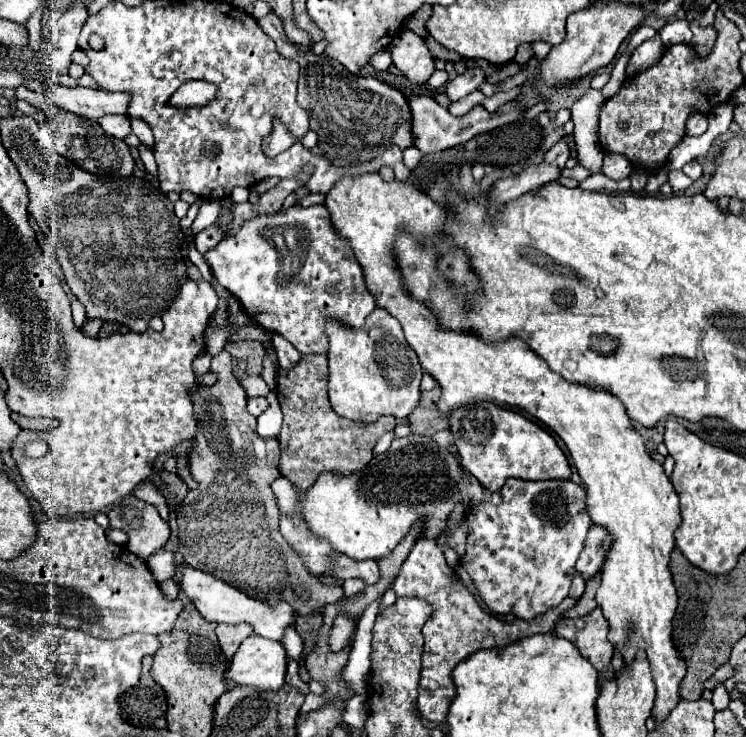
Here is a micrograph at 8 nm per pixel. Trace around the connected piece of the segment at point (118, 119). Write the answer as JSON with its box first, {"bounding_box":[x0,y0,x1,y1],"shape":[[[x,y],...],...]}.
{"bounding_box":[99,114,131,140],"shape":[[[109,114],[109,116],[103,116],[99,120],[99,124],[101,124],[101,128],[107,134],[111,134],[111,136],[115,136],[119,140],[125,140],[125,136],[131,134],[131,122],[127,120],[125,114]]]}

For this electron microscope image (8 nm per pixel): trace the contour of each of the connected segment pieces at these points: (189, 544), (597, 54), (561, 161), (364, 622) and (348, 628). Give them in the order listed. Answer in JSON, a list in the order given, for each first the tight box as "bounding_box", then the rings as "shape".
[{"bounding_box":[177,352,345,616],"shape":[[[221,352],[221,360],[211,362],[211,372],[217,374],[217,382],[213,386],[203,386],[197,382],[193,388],[193,408],[195,408],[195,420],[197,420],[197,434],[191,440],[193,446],[187,452],[189,458],[189,470],[195,482],[199,486],[195,490],[189,490],[185,500],[181,502],[181,508],[177,512],[177,524],[179,524],[179,546],[177,552],[181,554],[183,562],[187,566],[193,566],[195,570],[207,572],[223,582],[229,582],[231,586],[239,588],[247,596],[275,604],[279,600],[285,600],[291,604],[295,614],[299,616],[311,616],[319,610],[325,610],[327,604],[339,602],[345,598],[341,586],[329,586],[323,584],[319,578],[309,576],[305,572],[305,566],[301,564],[301,558],[289,544],[283,540],[279,532],[279,508],[275,494],[271,490],[273,480],[279,476],[277,464],[279,464],[279,448],[275,438],[263,438],[257,434],[257,418],[251,416],[245,408],[247,394],[239,386],[237,378],[231,370],[231,356],[229,352]]]},{"bounding_box":[539,4,643,90],"shape":[[[591,4],[583,12],[575,12],[567,20],[565,40],[559,46],[553,46],[549,56],[541,60],[539,78],[555,90],[571,88],[587,74],[593,74],[599,68],[607,66],[617,56],[621,42],[641,20],[643,20],[643,8],[625,4]]]},{"bounding_box":[543,140,569,168],"shape":[[[559,140],[543,158],[543,162],[549,162],[549,164],[555,164],[559,168],[565,168],[565,162],[569,160],[569,146],[565,144],[565,140]]]},{"bounding_box":[341,600,379,695],"shape":[[[375,600],[375,604],[371,604],[367,608],[367,612],[359,618],[349,664],[341,673],[355,695],[367,692],[367,674],[371,672],[371,658],[369,658],[371,656],[371,638],[373,638],[373,624],[377,618],[377,606],[379,606],[379,600]]]},{"bounding_box":[329,616,355,650],"shape":[[[339,616],[335,620],[335,626],[333,626],[333,632],[331,632],[331,642],[329,642],[331,648],[341,650],[349,642],[349,638],[353,636],[353,630],[355,630],[353,620],[349,620],[347,616]]]}]

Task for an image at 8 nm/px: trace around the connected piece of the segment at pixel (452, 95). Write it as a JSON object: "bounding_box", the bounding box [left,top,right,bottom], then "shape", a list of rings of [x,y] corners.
{"bounding_box":[445,66,485,100],"shape":[[[479,66],[467,68],[463,74],[459,74],[455,80],[451,80],[445,86],[445,94],[449,100],[459,100],[459,98],[479,90],[481,84],[485,84],[485,72]]]}

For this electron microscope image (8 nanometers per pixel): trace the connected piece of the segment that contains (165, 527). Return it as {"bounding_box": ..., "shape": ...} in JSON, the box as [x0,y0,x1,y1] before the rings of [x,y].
{"bounding_box":[109,496,169,556],"shape":[[[127,496],[113,512],[109,514],[111,524],[115,522],[113,526],[127,534],[127,548],[135,556],[151,556],[169,540],[169,524],[161,520],[155,506],[137,496]]]}

